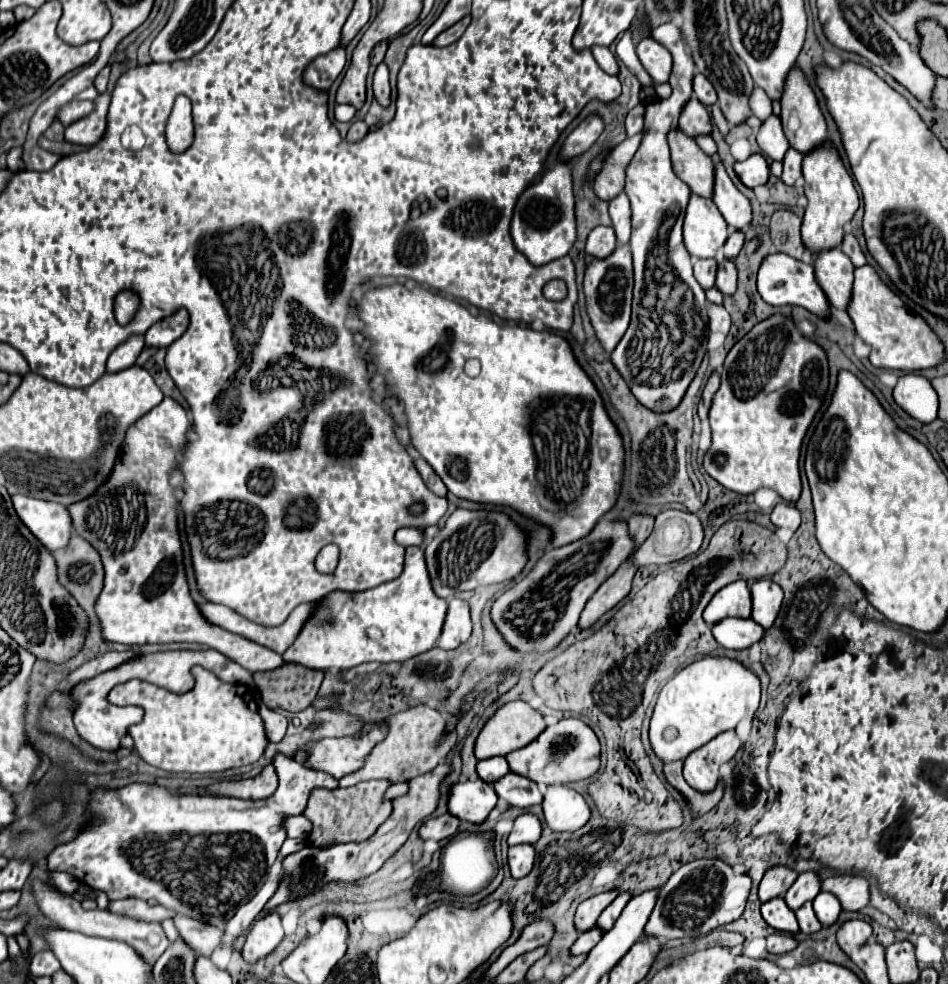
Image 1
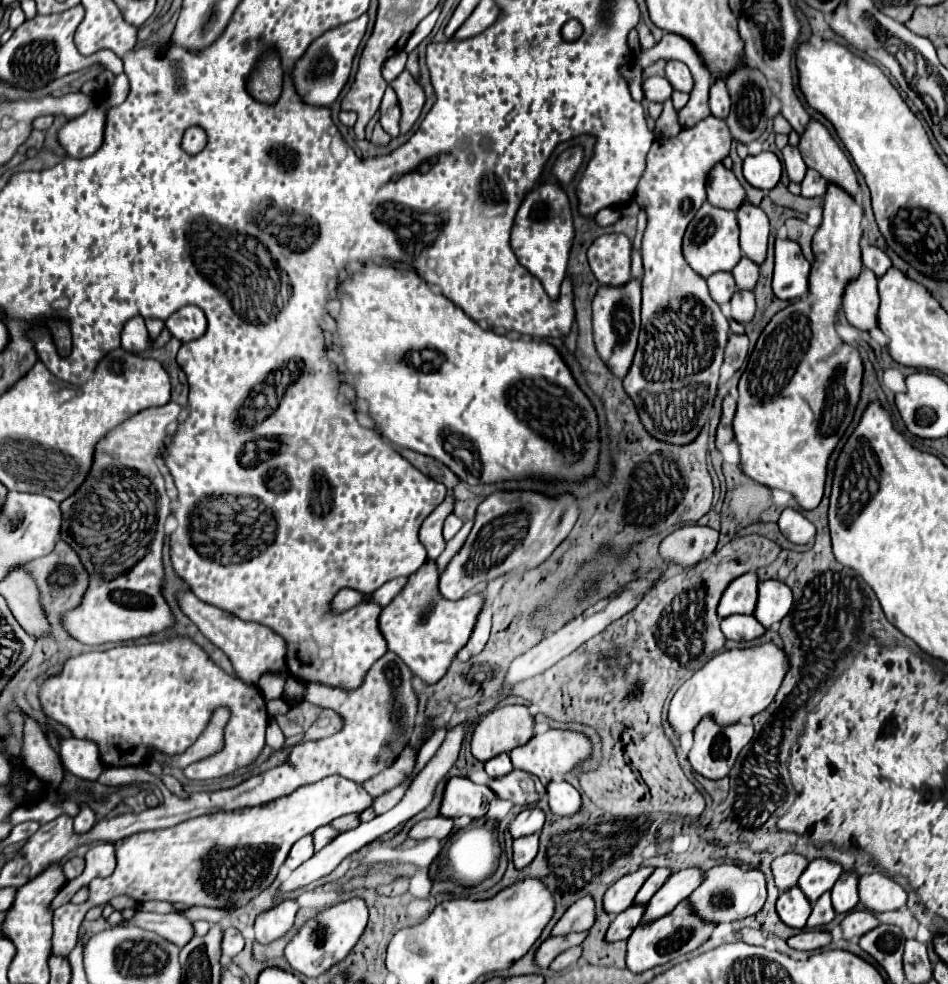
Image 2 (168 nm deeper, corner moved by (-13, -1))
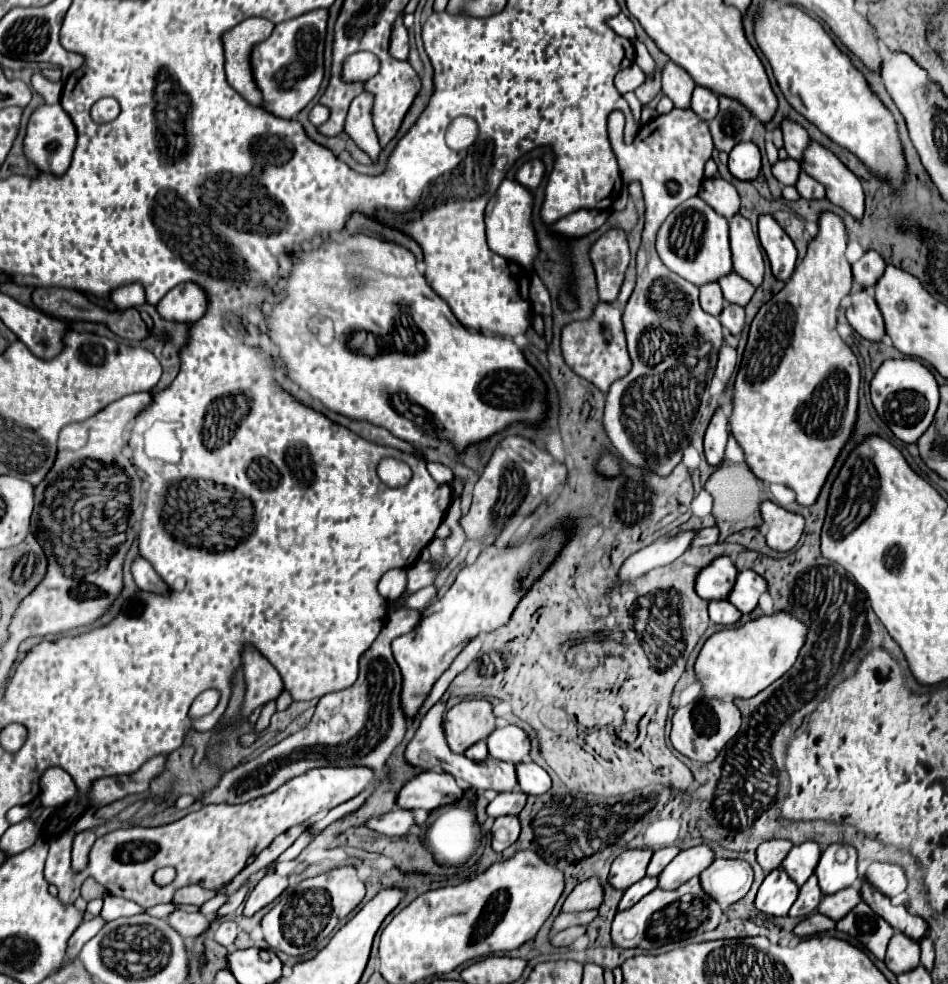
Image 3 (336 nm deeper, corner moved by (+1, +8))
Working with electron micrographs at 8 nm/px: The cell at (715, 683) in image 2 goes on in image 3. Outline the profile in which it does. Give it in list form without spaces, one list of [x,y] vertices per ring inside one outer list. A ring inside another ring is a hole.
[[[775,611],[773,615],[761,615],[745,625],[721,629],[713,633],[695,663],[697,681],[701,685],[701,697],[753,697],[773,681],[783,677],[807,639],[807,623],[791,615],[789,611]]]

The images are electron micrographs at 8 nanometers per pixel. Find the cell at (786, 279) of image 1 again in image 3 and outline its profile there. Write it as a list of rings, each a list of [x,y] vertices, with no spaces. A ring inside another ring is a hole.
[[[759,215],[757,235],[769,257],[773,275],[779,281],[787,281],[791,277],[791,273],[795,269],[795,261],[797,261],[797,249],[795,249],[793,241],[771,215]]]

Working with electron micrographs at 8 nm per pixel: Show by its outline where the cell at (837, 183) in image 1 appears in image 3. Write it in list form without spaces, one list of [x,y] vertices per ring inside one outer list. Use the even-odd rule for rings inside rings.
[[[823,213],[821,219],[819,219],[819,235],[809,243],[809,249],[807,249],[807,255],[805,259],[795,267],[795,273],[791,275],[791,279],[787,281],[787,285],[771,299],[767,301],[757,317],[753,319],[751,323],[751,331],[749,331],[749,341],[747,341],[747,347],[745,347],[745,353],[743,353],[743,361],[739,365],[739,371],[737,371],[737,379],[735,379],[735,397],[733,397],[733,415],[731,415],[731,431],[733,431],[733,437],[739,441],[739,445],[743,447],[745,451],[745,461],[749,465],[749,469],[761,479],[761,481],[767,481],[767,483],[781,483],[781,485],[787,485],[789,489],[793,489],[797,493],[797,503],[799,505],[813,505],[821,493],[821,487],[825,485],[827,477],[829,477],[829,471],[833,469],[841,449],[847,445],[853,429],[855,429],[855,423],[857,423],[857,407],[859,407],[859,397],[857,397],[857,391],[859,391],[859,363],[857,363],[857,357],[853,355],[853,351],[845,345],[845,341],[839,337],[835,325],[837,325],[837,311],[839,311],[839,305],[843,301],[845,295],[849,295],[851,291],[851,283],[853,283],[853,275],[851,275],[851,265],[847,263],[845,259],[845,247],[847,247],[847,235],[845,235],[845,225],[843,221],[833,215],[833,213]]]

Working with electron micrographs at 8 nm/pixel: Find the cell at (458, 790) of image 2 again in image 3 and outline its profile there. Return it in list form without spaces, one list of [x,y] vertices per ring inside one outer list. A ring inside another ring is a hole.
[[[425,771],[401,787],[397,795],[397,805],[401,809],[433,811],[441,805],[459,801],[461,795],[463,789],[455,783],[455,779],[449,773]]]

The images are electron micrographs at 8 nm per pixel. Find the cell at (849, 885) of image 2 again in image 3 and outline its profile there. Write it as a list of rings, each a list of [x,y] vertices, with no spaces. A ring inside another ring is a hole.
[[[833,843],[823,849],[815,867],[815,875],[819,877],[819,887],[825,895],[853,885],[859,879],[855,847]]]

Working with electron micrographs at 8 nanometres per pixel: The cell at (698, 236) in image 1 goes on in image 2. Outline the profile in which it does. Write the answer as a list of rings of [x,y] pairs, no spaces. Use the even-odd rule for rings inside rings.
[[[705,202],[695,218],[691,220],[685,238],[683,238],[683,254],[687,264],[699,272],[703,278],[711,276],[713,272],[719,270],[733,270],[733,266],[741,258],[741,248],[739,245],[739,226],[736,218],[736,212],[717,208],[709,202]]]

